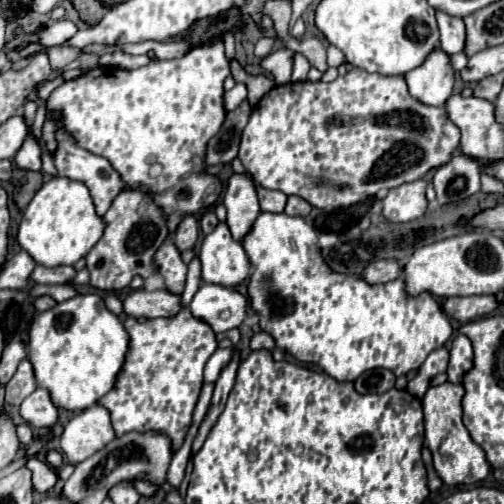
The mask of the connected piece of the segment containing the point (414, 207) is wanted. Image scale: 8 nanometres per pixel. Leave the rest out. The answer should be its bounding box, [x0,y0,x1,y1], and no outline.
[382,179,426,223]

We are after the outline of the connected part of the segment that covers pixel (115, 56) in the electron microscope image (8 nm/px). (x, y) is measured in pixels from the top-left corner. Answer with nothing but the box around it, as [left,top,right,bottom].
[100,51,148,69]

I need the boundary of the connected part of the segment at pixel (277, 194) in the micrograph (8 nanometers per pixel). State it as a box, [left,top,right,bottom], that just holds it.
[258,187,288,213]

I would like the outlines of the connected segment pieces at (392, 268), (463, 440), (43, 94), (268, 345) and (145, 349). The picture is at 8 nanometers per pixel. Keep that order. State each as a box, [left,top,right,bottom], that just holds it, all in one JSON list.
[[360,261,402,285],[422,383,490,485],[36,73,66,101],[250,333,276,351],[98,309,218,451]]

